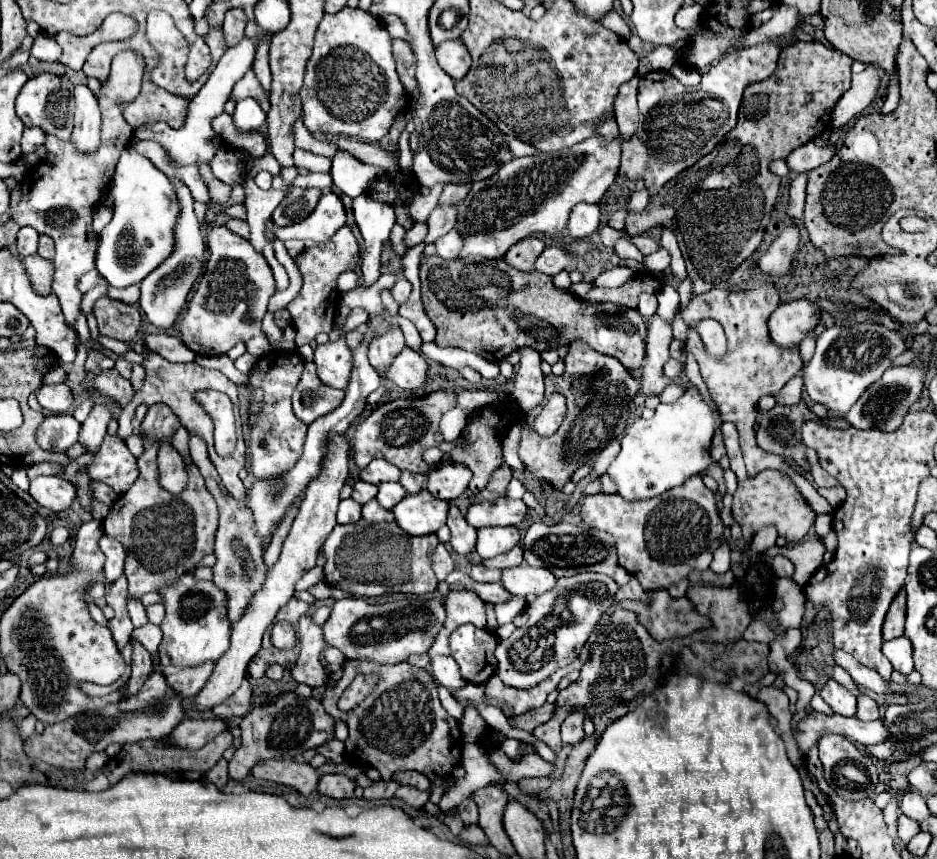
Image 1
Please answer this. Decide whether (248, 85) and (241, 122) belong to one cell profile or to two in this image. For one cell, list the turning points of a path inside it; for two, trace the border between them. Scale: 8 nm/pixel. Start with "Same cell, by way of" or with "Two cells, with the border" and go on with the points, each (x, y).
Two cells, with the border (236, 102), (241, 101), (242, 99), (247, 99), (248, 97), (253, 97), (254, 99), (256, 99), (256, 101), (260, 102), (260, 107), (267, 114)

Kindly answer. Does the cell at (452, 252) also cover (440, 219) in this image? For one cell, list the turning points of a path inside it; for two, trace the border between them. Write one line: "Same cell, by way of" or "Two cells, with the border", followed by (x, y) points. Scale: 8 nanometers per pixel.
Two cells, with the border (435, 244), (435, 242), (441, 236), (446, 235), (446, 233), (451, 232), (451, 230), (456, 227)

